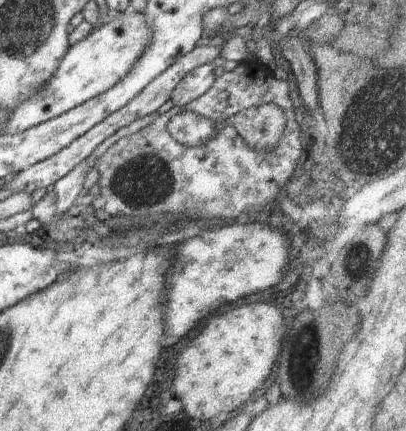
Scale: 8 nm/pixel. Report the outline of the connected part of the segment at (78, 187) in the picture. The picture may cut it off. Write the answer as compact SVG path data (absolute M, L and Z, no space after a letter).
M86 158L53 184L53 190L57 194L56 218L62 218L74 206L73 204L77 201L85 184L85 176L93 169L94 167Z

